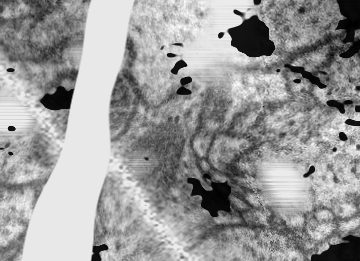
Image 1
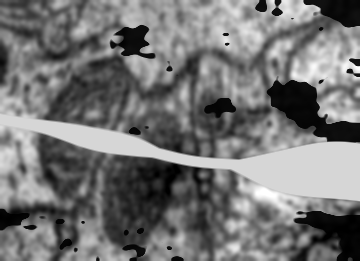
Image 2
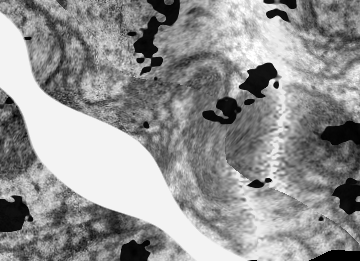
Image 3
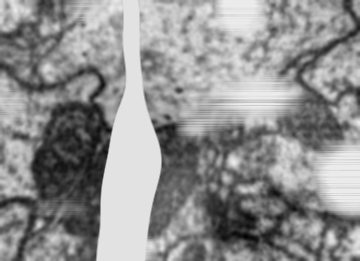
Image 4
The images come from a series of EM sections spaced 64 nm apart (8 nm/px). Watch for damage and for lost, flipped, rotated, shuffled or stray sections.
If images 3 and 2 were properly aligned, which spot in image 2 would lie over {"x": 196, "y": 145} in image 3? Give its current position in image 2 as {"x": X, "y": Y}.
{"x": 158, "y": 199}

